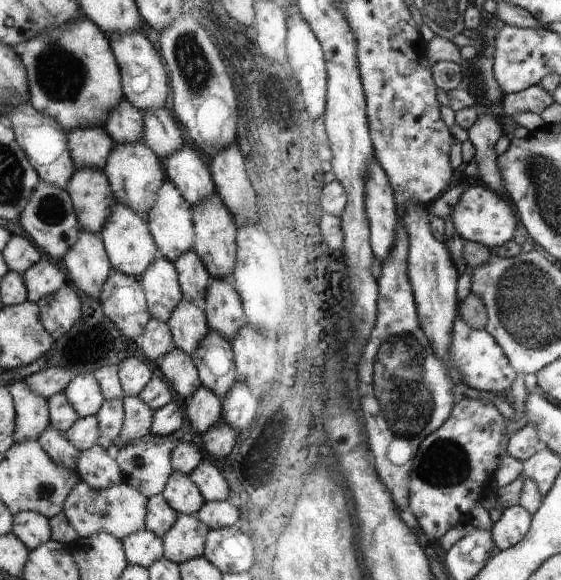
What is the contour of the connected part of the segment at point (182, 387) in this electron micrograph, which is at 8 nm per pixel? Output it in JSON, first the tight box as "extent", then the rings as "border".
{"extent":[156,348,202,401],"border":[[[174,348],[168,355],[159,357],[156,363],[172,391],[184,397],[186,401],[201,387],[202,382],[193,355]]]}

